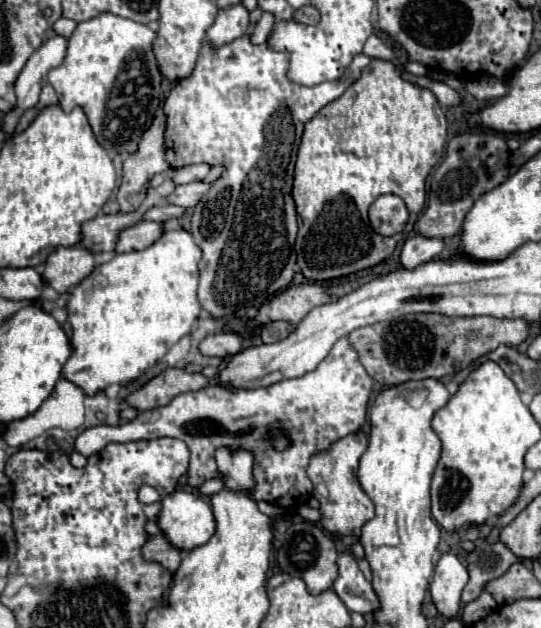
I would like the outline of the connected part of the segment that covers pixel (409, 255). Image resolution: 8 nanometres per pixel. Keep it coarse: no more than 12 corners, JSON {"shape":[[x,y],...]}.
{"shape":[[436,237],[406,239],[400,265],[414,269],[444,249]]}

